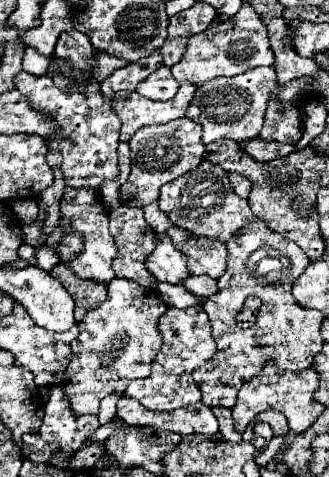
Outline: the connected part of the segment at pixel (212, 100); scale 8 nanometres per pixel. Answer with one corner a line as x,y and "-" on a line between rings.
273,68
247,70
245,74
239,74
235,78
215,78
211,82
205,82
203,86
197,86
195,98
191,100
191,104
187,108
187,118
191,118
193,122
203,126
201,140
205,146
215,140
223,140
223,138
243,142
261,132
265,110
267,110
267,100
271,96
271,92
279,92
279,98
283,102
295,102
299,106
299,104
307,102
307,92
301,90
301,86
307,82
309,82
309,78
301,78
301,80
291,82
285,88
279,88

